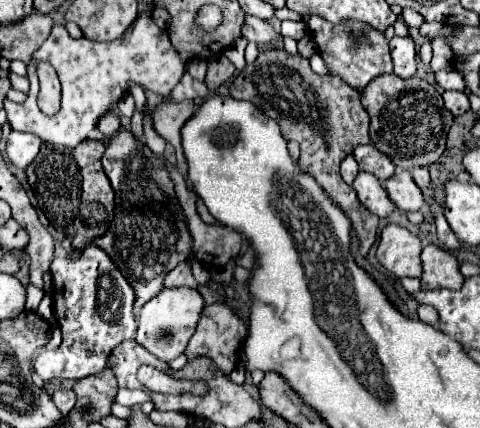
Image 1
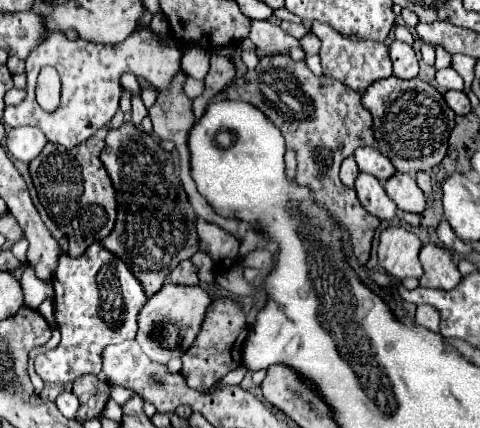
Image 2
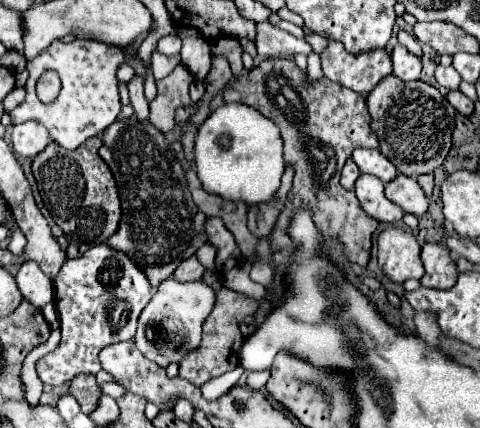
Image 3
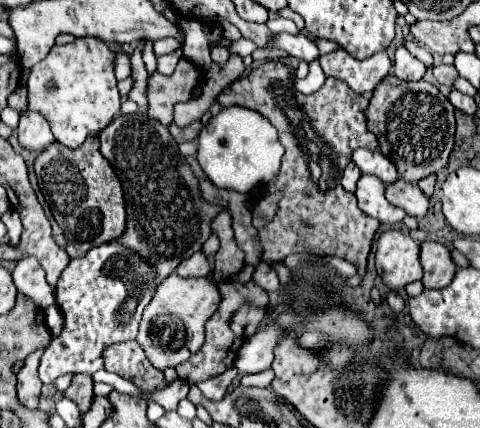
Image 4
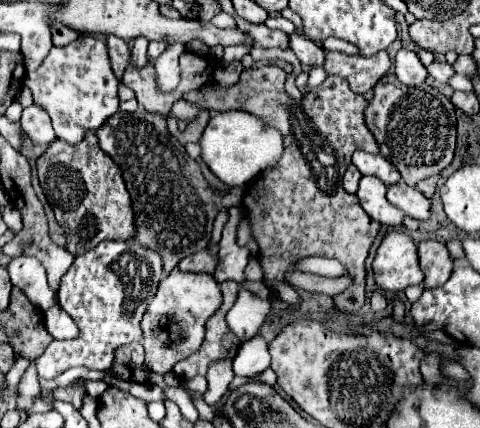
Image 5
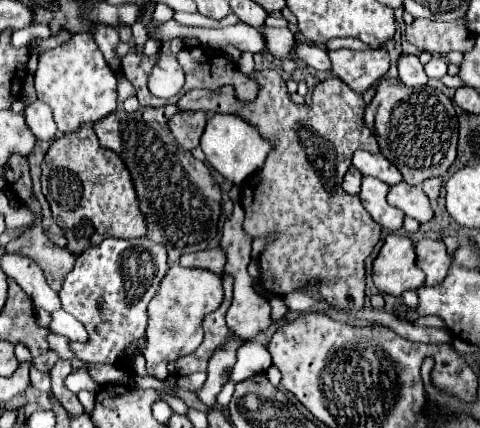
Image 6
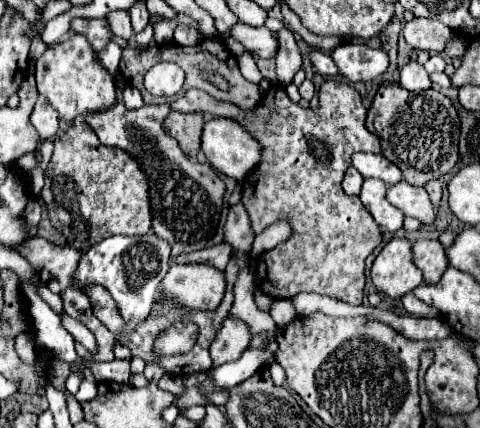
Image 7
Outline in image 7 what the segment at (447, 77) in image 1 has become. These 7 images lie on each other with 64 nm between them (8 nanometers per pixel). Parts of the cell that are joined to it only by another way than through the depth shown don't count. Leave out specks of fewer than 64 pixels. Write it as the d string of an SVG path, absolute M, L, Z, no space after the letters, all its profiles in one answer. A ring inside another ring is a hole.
M432 54L430 60L424 64L424 68L426 68L428 74L432 74L432 72L444 72L444 68L446 68L446 60L444 60L440 54Z

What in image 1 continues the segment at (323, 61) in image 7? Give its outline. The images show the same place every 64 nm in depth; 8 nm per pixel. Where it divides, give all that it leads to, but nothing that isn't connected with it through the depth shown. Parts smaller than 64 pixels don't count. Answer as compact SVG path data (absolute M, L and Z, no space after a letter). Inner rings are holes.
M246 16L242 36L248 42L256 42L258 46L266 46L266 48L282 44L282 40L284 40L284 36L280 32L276 32L266 20L260 20L254 16Z

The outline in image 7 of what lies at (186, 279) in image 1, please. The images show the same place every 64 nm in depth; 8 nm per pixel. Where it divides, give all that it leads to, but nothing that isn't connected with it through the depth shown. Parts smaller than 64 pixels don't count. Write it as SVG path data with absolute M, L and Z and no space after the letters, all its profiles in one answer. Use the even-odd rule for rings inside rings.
M220 242L212 248L204 248L204 250L198 250L198 252L190 252L190 254L180 254L176 258L178 264L194 264L194 262L200 262L200 264L212 264L220 270L226 268L230 256L232 256L234 248L226 242Z

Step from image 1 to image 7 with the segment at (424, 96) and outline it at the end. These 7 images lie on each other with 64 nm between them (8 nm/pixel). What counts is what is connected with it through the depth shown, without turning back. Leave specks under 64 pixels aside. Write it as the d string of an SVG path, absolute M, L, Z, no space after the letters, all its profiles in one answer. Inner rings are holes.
M380 84L368 110L366 126L380 138L382 154L402 170L404 180L412 186L424 186L444 176L458 162L460 118L450 98L434 88L414 94L400 84Z

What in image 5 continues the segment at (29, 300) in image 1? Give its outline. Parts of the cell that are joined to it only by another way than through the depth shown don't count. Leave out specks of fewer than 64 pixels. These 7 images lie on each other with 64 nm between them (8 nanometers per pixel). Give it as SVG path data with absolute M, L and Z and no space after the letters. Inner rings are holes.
M18 256L12 258L8 264L8 274L14 286L18 286L36 308L40 310L48 310L50 306L54 306L56 300L56 292L48 286L46 282L46 272L44 268L38 264L38 260L32 260L28 256Z

